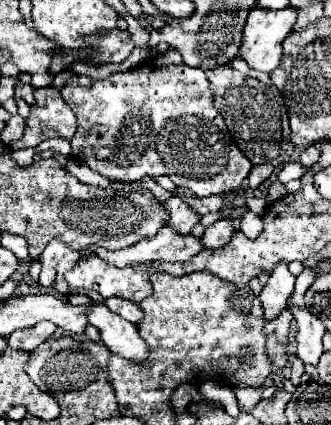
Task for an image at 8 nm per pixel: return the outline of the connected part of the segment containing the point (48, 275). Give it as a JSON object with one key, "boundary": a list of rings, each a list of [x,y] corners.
{"boundary":[[[51,241],[51,245],[45,247],[41,253],[41,275],[39,275],[39,285],[43,287],[53,287],[55,291],[67,295],[67,281],[63,277],[65,271],[69,271],[77,259],[79,253],[77,249],[71,249],[69,245],[63,245],[63,241]]]}

